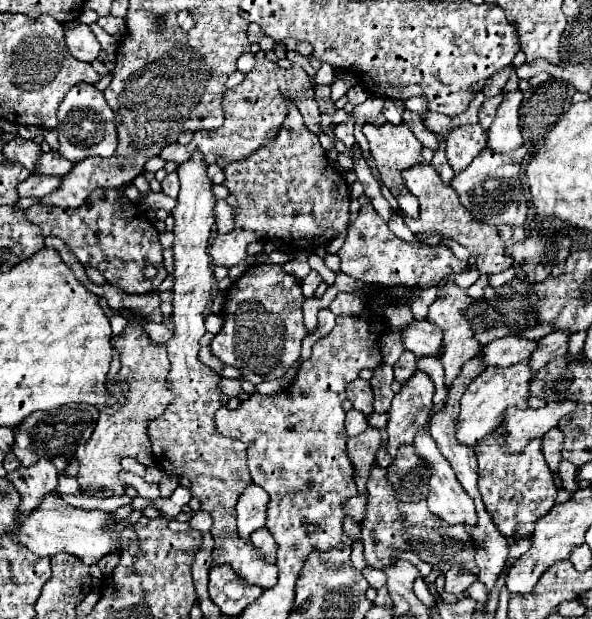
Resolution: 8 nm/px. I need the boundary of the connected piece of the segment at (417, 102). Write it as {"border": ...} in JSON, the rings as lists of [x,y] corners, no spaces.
{"border":[[[416,96],[407,100],[406,102],[404,102],[404,105],[407,110],[419,114],[422,114],[423,112],[426,112],[429,109],[427,100],[425,100],[425,98],[420,96]]]}

